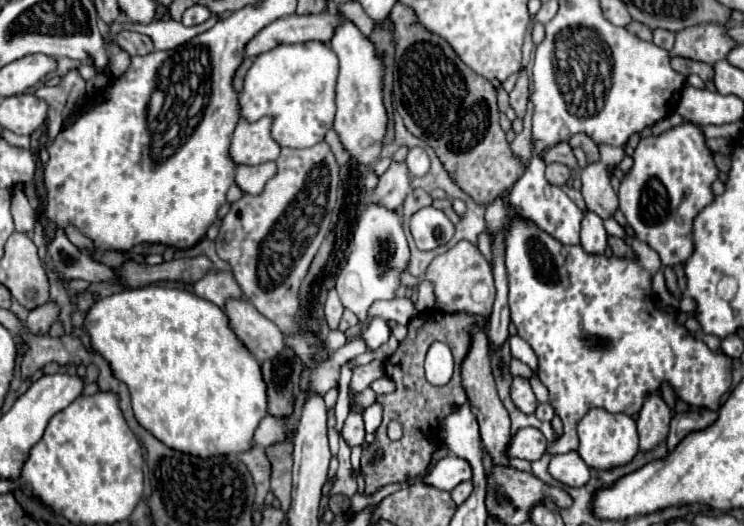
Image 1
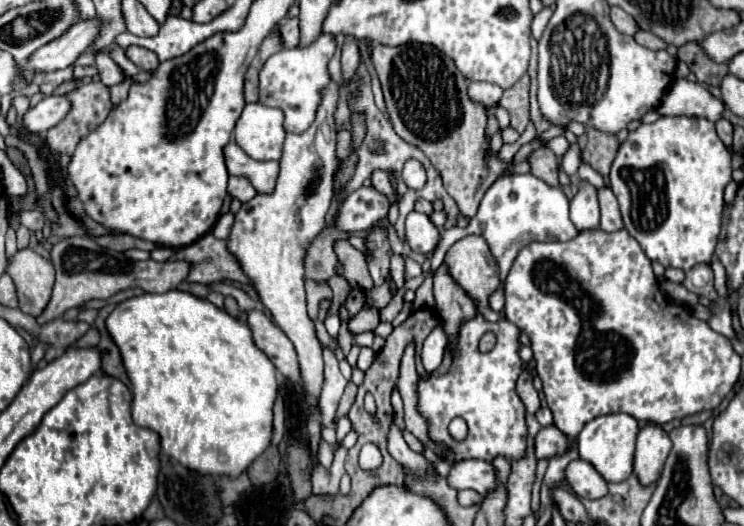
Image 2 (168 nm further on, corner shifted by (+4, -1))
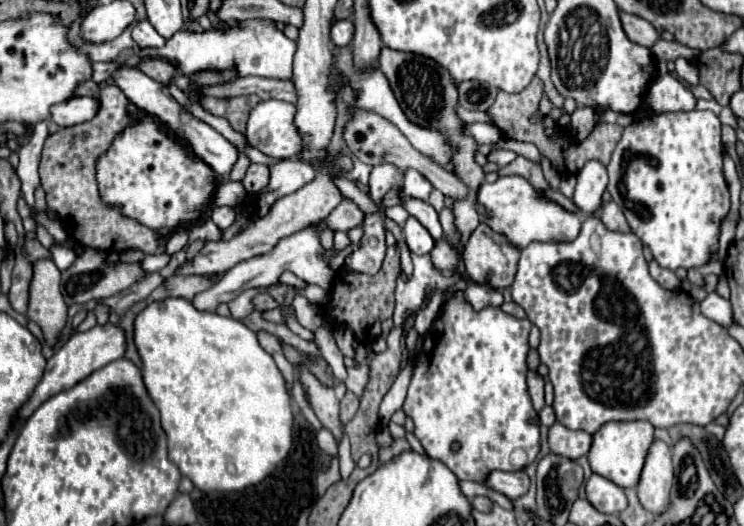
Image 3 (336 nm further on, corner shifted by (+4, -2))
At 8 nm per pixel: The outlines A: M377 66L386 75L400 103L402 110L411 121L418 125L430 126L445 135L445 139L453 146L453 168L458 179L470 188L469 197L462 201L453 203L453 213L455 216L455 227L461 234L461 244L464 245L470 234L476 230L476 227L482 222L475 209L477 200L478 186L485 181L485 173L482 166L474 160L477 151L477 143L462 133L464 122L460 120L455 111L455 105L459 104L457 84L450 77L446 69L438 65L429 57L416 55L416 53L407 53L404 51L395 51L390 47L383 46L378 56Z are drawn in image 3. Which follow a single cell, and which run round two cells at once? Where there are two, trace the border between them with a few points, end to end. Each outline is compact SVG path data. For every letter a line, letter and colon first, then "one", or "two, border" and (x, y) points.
A: one

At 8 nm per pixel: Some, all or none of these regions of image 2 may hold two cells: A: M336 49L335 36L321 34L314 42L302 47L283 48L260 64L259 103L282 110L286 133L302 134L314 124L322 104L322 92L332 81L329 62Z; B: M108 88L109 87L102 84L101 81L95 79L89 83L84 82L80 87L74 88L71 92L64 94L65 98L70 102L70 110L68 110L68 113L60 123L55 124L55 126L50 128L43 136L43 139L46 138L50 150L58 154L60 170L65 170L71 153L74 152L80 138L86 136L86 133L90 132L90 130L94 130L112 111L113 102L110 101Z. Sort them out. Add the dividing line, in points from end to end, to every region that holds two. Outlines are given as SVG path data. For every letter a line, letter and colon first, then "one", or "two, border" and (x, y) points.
A: one
B: one

